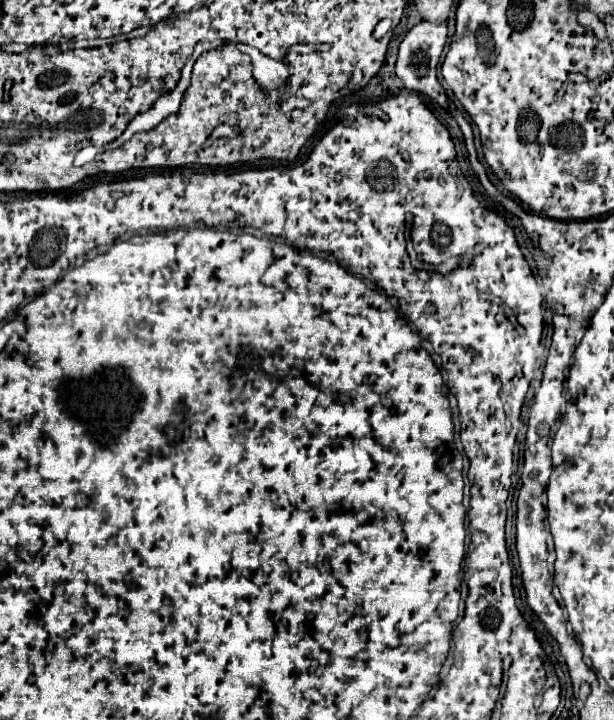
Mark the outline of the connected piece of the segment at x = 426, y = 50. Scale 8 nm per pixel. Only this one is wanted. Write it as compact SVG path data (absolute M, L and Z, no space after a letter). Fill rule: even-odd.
M419 22L415 24L403 38L403 42L399 44L399 54L397 54L397 76L403 80L403 84L413 90L413 92L421 92L431 96L438 103L438 98L445 97L446 93L441 88L439 80L437 80L437 64L439 58L443 54L443 46L447 40L447 26L437 24L437 22Z

